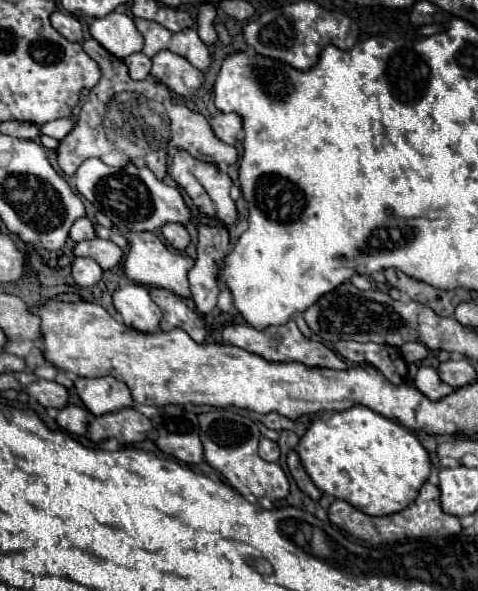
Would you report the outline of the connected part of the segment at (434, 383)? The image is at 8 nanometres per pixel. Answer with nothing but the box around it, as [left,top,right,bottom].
[415,367,455,401]

